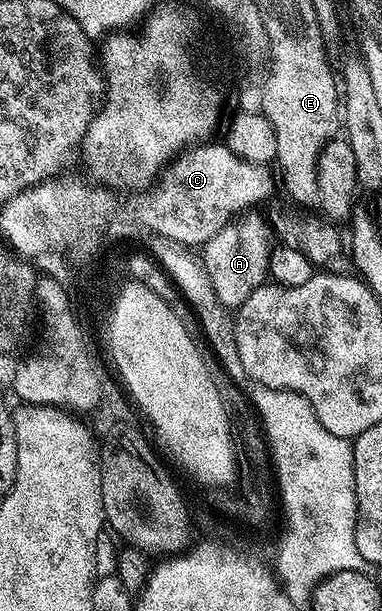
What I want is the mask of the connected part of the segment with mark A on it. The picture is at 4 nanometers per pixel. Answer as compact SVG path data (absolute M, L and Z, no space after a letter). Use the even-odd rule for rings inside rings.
M245 213L233 220L215 237L203 244L201 259L206 265L207 275L214 286L215 296L223 306L236 309L241 307L266 282L269 275L269 256L271 252L271 230L265 217L259 213Z

